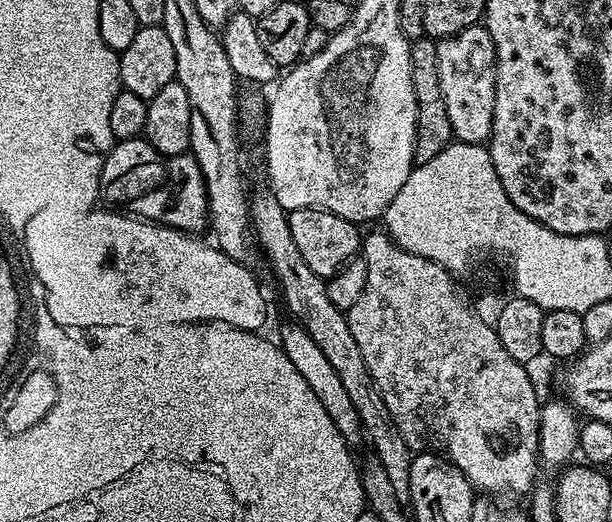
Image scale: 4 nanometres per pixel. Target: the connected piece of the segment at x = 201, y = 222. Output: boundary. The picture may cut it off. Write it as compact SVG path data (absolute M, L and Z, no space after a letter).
M140 138L138 140L121 140L118 141L108 152L107 157L103 160L103 169L99 175L99 195L105 201L108 200L108 205L114 206L116 209L122 210L124 213L132 216L137 216L141 220L152 220L155 224L164 224L170 228L176 228L182 232L189 232L192 234L199 234L208 227L209 217L207 215L207 191L205 190L205 182L203 181L203 175L201 170L197 166L195 157L190 154L184 154L182 156L162 156L162 154L153 147L153 145L147 143L146 139Z

